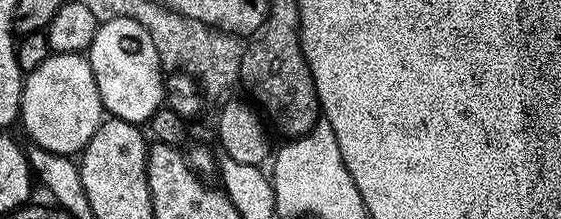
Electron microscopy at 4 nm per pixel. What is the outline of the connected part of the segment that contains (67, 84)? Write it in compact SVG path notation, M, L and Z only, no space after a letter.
M76 52L50 54L47 62L24 77L21 89L20 123L25 123L29 140L64 156L80 153L103 119L99 90L88 59Z

